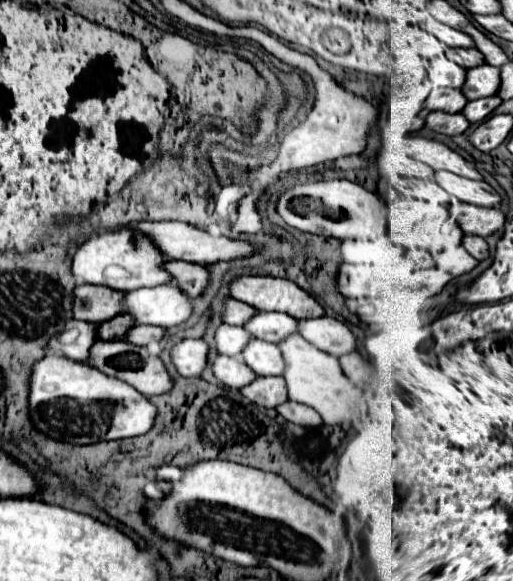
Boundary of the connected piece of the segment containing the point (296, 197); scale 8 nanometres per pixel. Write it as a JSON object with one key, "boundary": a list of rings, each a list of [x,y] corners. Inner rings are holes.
{"boundary":[[[321,179],[321,181],[295,183],[285,191],[281,191],[275,211],[289,227],[335,239],[363,237],[373,229],[377,231],[381,227],[381,221],[385,225],[387,219],[387,205],[381,203],[375,193],[347,179],[329,179],[329,181]]]}

